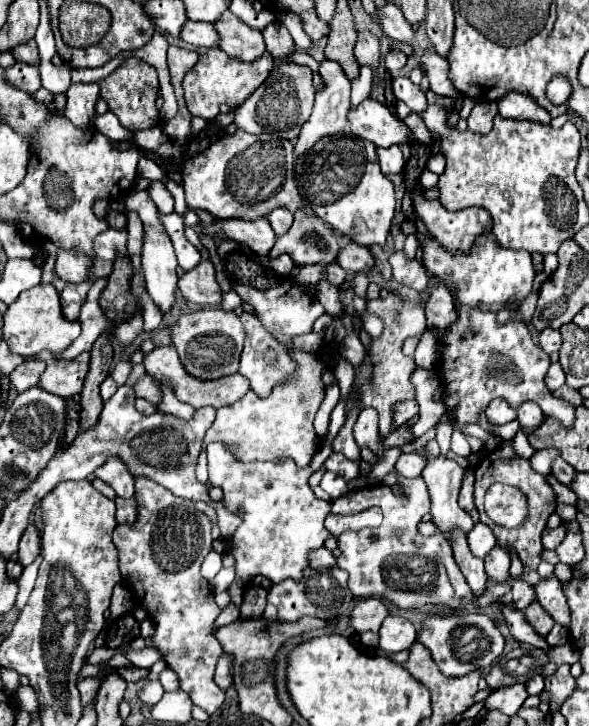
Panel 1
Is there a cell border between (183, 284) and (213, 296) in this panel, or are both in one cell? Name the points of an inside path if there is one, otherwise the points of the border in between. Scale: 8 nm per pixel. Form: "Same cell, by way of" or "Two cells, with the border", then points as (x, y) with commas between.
Same cell, by way of (203, 298)

